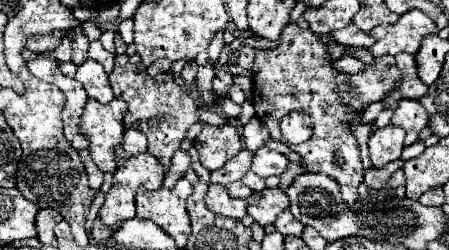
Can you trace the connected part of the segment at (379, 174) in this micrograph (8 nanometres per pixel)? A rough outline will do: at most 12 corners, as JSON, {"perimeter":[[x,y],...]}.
{"perimeter":[[403,159],[387,163],[381,169],[365,171],[365,185],[381,189],[389,177],[403,169]]}

